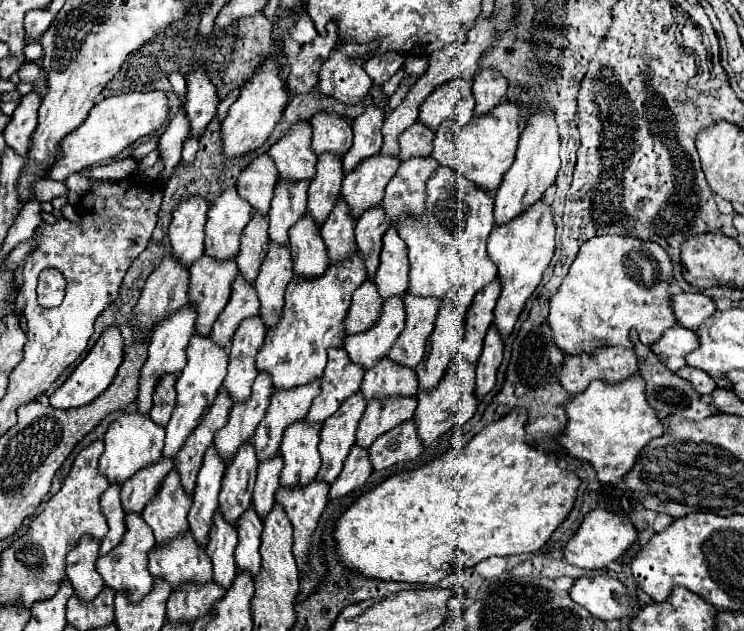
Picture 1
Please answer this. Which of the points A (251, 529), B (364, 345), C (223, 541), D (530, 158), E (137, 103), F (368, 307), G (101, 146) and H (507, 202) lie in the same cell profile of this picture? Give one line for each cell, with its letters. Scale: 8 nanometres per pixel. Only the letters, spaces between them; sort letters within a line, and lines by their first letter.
A
B
C
D H
E G
F

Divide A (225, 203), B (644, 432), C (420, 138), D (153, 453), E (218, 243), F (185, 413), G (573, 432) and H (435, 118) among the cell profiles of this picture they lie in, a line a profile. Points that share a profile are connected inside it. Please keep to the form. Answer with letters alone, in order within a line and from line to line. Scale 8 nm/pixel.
A E
B G
C
D
F
H

